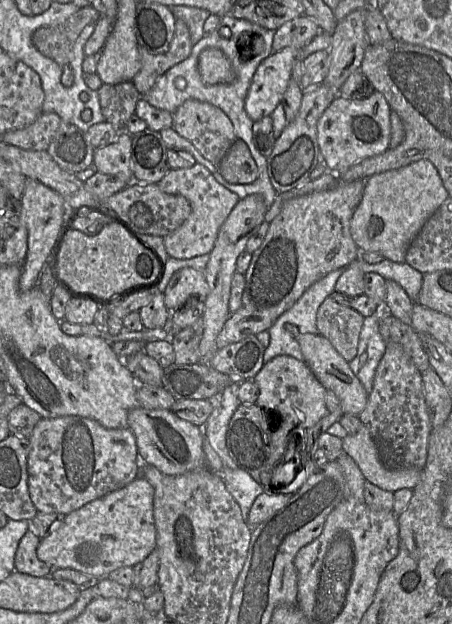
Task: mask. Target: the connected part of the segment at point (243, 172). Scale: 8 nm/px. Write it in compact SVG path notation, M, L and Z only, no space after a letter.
M236 139L218 164L221 176L231 184L250 184L258 177L257 165L243 140Z

